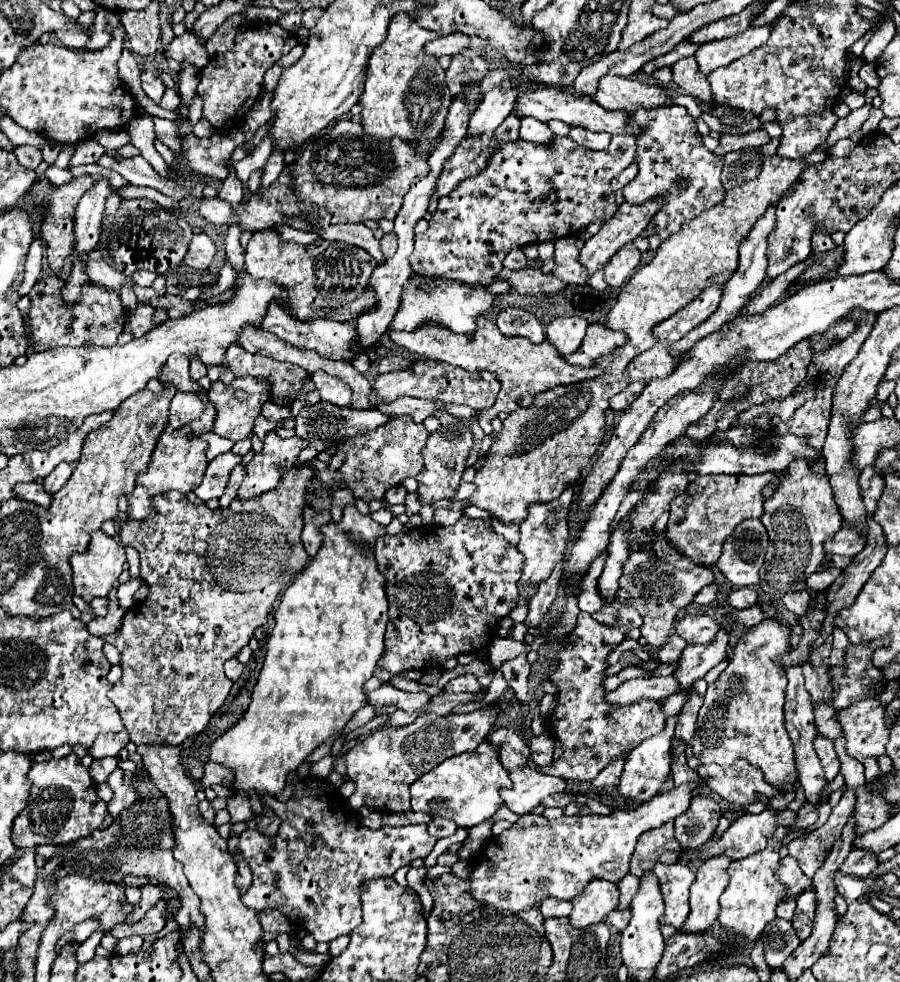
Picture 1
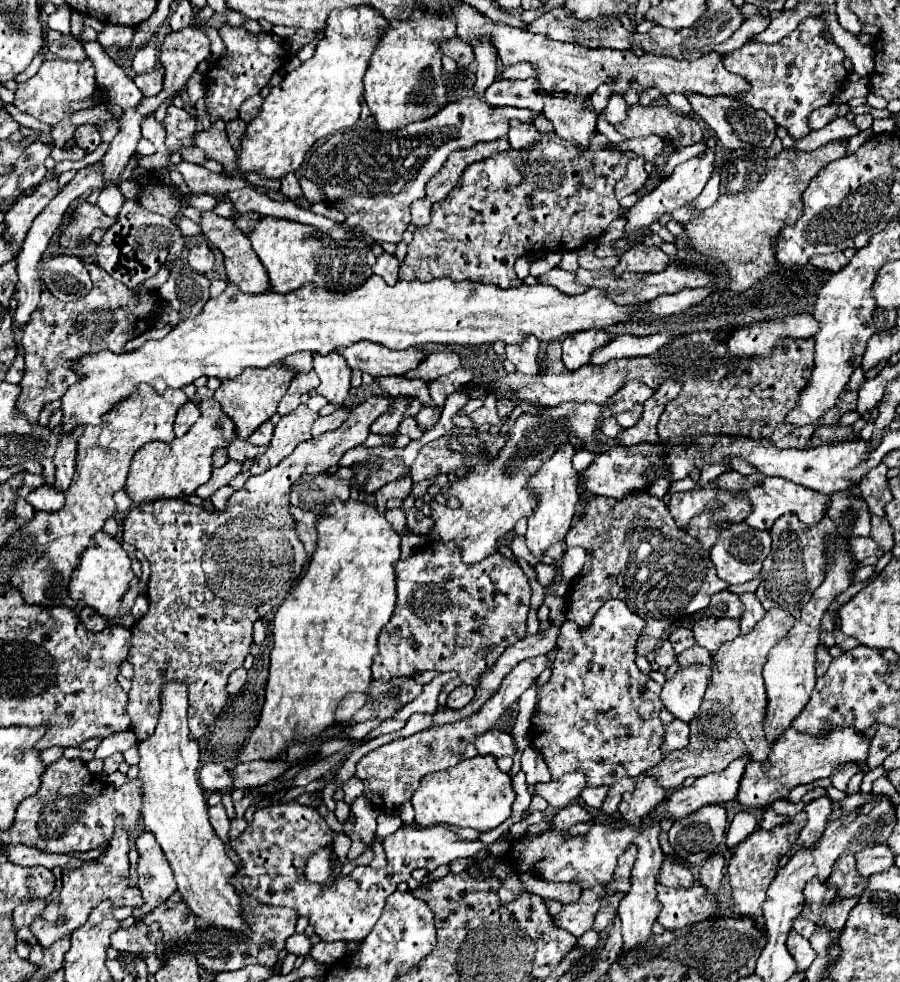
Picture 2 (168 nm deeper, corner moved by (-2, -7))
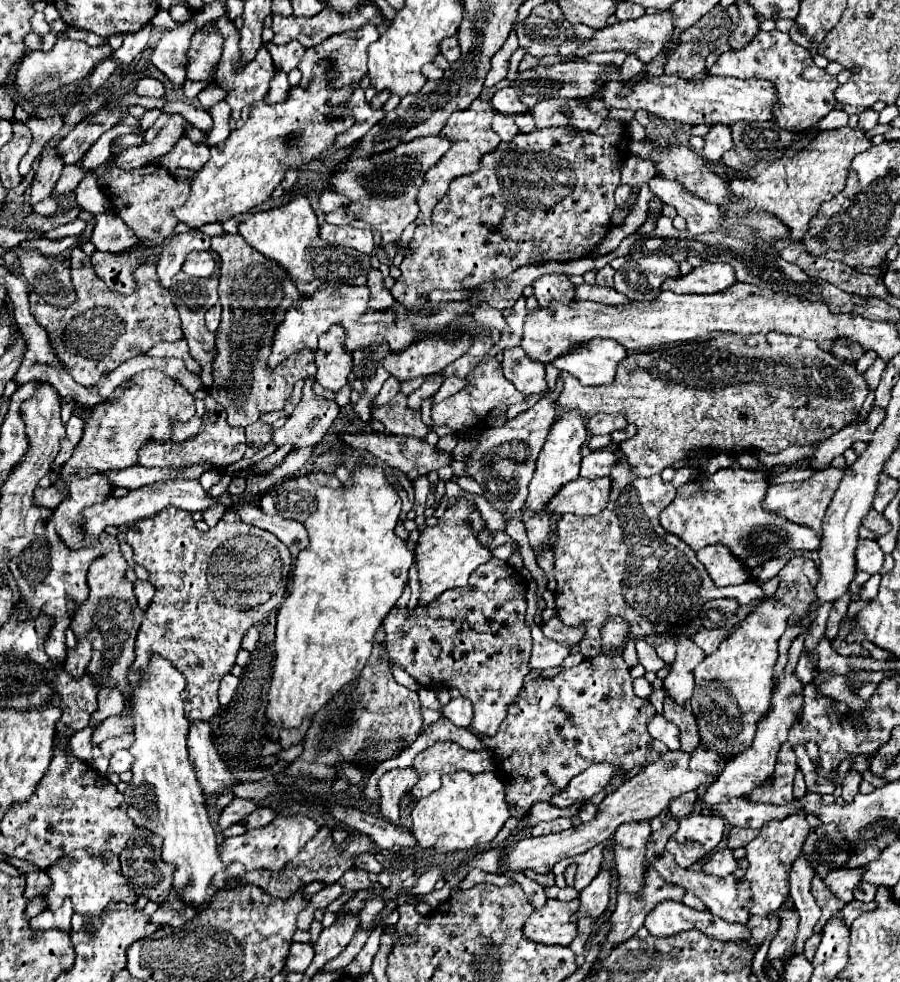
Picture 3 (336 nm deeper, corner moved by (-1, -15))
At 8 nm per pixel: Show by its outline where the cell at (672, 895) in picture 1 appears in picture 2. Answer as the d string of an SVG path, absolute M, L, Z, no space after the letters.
M660 885L656 889L662 903L658 923L668 931L676 931L686 925L720 915L720 903L716 899L708 899L702 885L696 885L692 889L674 889Z

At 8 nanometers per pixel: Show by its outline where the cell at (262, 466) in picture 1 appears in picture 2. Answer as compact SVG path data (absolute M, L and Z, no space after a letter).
M302 395L298 409L294 409L288 415L280 417L280 421L274 429L272 441L268 445L268 451L262 455L262 459L258 459L258 465L266 463L266 467L268 465L272 467L272 465L280 463L286 455L290 455L300 441L312 439L310 429L312 429L312 423L318 419L318 413L310 411L304 405L306 401L308 401L308 395Z

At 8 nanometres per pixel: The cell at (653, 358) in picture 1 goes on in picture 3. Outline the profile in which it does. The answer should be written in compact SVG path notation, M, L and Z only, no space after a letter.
M597 413L589 419L589 431L593 435L605 435L605 433L613 433L615 429L625 429L629 423L627 423L627 417L621 413Z

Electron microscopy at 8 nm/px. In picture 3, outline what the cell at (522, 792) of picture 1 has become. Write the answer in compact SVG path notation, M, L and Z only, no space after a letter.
M597 763L597 765L591 765L589 769L585 769L583 773L575 775L569 785L565 789L561 789L559 793L555 793L549 803L553 807L571 807L579 801L585 801L589 797L593 797L595 793L599 793L611 779L611 775L615 775L615 771L619 771L617 767L611 767L609 763Z

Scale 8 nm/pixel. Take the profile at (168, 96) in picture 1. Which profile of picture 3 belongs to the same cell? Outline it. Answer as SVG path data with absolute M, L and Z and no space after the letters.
M179 137L169 153L161 157L161 167L167 173L173 173L177 167L187 167L199 171L209 161L209 147L193 143L189 137Z

